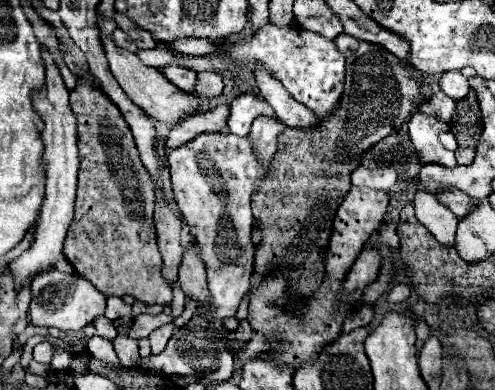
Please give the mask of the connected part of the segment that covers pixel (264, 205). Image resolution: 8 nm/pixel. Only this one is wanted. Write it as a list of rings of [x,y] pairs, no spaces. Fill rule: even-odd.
[[[340,33],[334,43],[338,51],[346,57],[346,81],[336,109],[328,117],[320,117],[320,123],[316,123],[316,127],[288,127],[278,135],[278,151],[272,159],[272,169],[268,177],[260,183],[258,191],[252,195],[252,213],[260,231],[260,245],[254,255],[254,273],[258,277],[282,275],[288,281],[290,299],[282,307],[286,313],[296,317],[304,315],[306,299],[314,295],[324,279],[324,259],[332,237],[332,221],[342,199],[352,187],[350,173],[358,169],[360,155],[364,155],[368,147],[380,143],[384,137],[400,131],[408,123],[410,113],[418,111],[418,107],[428,101],[428,97],[424,97],[422,93],[422,83],[410,77],[402,61],[388,49],[368,41],[360,41],[346,33]]]

